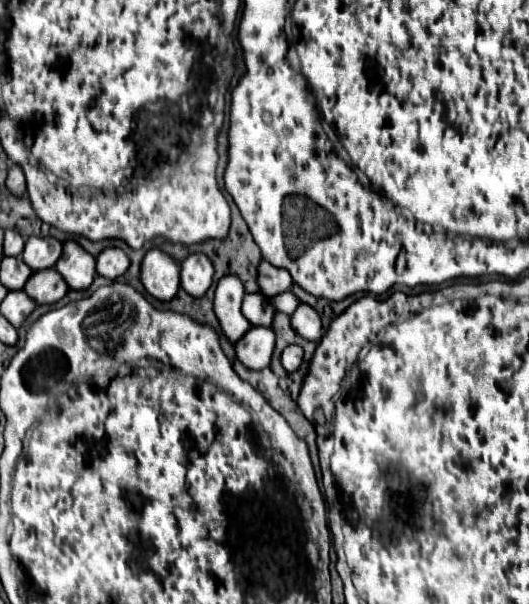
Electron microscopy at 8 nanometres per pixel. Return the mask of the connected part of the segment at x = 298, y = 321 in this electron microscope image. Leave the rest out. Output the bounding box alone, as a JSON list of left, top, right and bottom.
[291,303,323,343]

